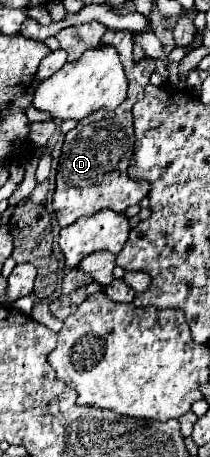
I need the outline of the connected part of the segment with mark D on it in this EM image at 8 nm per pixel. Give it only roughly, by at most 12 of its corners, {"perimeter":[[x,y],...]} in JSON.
{"perimeter":[[107,30],[129,80],[113,112],[67,132],[53,210],[61,228],[149,194],[127,176],[131,108],[155,64],[133,34]]}

